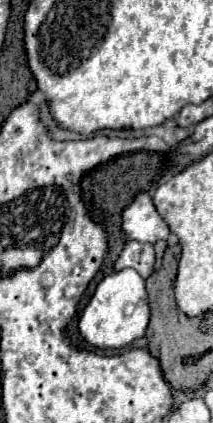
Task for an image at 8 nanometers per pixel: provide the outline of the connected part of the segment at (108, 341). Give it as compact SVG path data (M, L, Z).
M131 268L105 276L93 298L89 300L83 316L79 318L81 338L97 350L121 350L133 340L143 338L149 326L149 302L145 292L145 280Z

